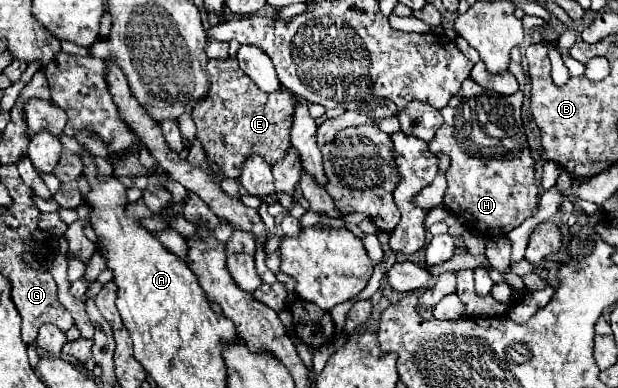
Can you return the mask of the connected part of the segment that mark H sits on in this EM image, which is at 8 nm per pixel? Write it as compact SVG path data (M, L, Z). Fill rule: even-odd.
M473 79L463 81L459 93L441 109L443 125L429 143L431 153L445 153L451 159L445 171L447 191L443 203L463 217L467 229L481 235L505 235L537 209L535 161L521 123L523 93L509 97L487 91Z

